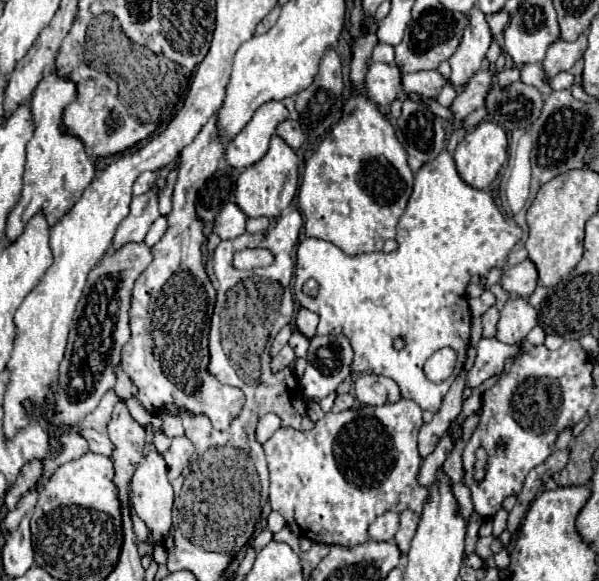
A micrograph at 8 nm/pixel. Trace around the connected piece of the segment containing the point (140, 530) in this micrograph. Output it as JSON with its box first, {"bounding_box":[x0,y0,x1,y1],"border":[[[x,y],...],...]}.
{"bounding_box":[131,508,149,542],"border":[[[131,508],[131,520],[133,523],[133,531],[136,536],[136,542],[144,542],[147,540],[149,531],[146,524],[136,515],[133,508]]]}

